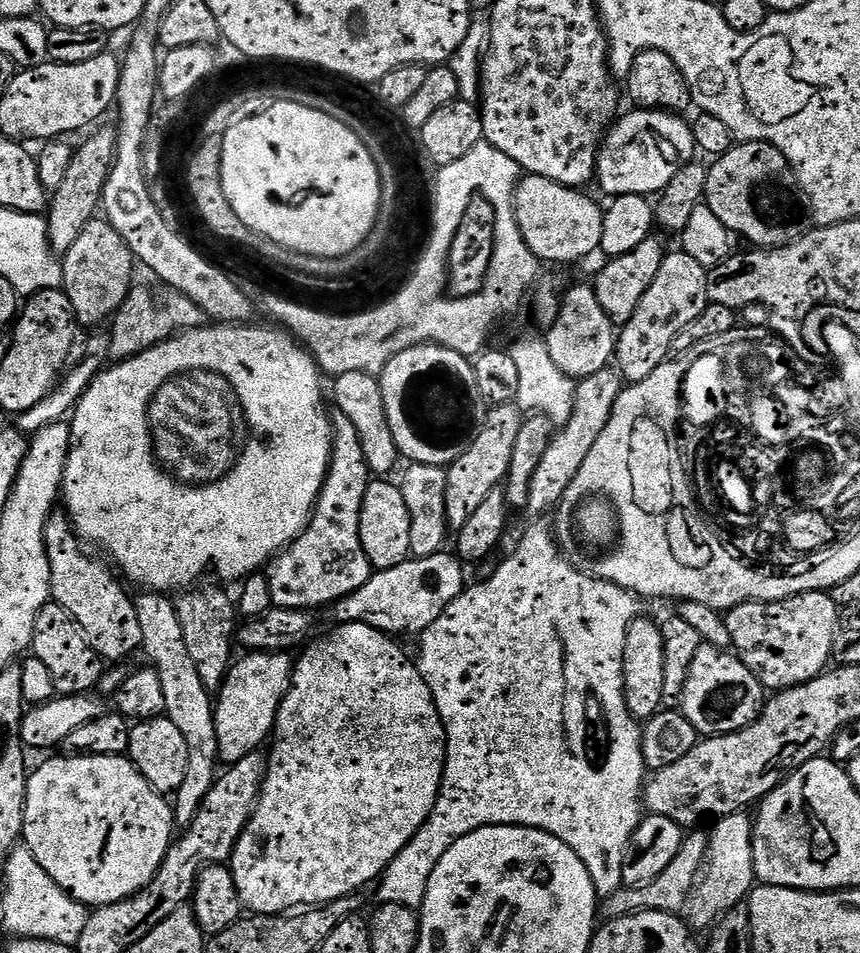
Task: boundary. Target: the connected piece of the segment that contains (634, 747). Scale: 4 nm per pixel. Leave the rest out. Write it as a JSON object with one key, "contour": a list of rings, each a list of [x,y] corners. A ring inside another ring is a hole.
{"contour":[[[532,522],[520,536],[520,544],[512,552],[503,557],[504,561],[495,565],[491,576],[481,579],[481,584],[465,587],[464,592],[424,632],[419,633],[420,660],[418,667],[422,678],[428,684],[430,694],[438,706],[438,714],[444,723],[444,734],[448,737],[448,760],[444,764],[444,785],[440,788],[438,798],[434,802],[434,810],[428,821],[402,846],[402,850],[392,859],[388,869],[378,881],[378,900],[380,904],[397,904],[407,908],[419,909],[424,904],[426,890],[430,882],[430,874],[434,874],[434,866],[442,862],[442,854],[454,846],[456,840],[461,840],[466,834],[470,834],[479,828],[490,826],[502,826],[513,824],[516,828],[537,828],[548,832],[551,836],[558,837],[586,866],[590,878],[596,887],[597,897],[607,898],[613,896],[624,884],[622,878],[622,866],[628,853],[628,844],[632,841],[632,835],[642,819],[642,797],[646,783],[646,769],[644,767],[644,755],[642,754],[643,731],[631,710],[628,709],[628,699],[624,697],[624,651],[626,650],[626,634],[630,626],[641,615],[641,597],[635,592],[629,592],[627,588],[619,588],[608,580],[597,580],[595,576],[581,570],[571,560],[565,558],[560,550],[560,545],[554,535],[553,529],[548,528],[544,522]],[[560,648],[564,651],[564,672],[560,672]],[[592,691],[596,695],[598,703],[604,707],[608,715],[608,757],[604,760],[601,768],[595,768],[592,760],[588,757],[588,704],[582,697],[576,696],[580,692]]]}

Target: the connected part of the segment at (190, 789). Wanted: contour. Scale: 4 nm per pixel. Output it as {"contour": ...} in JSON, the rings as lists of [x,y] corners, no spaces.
{"contour":[[[141,591],[135,597],[136,609],[138,610],[138,622],[142,626],[142,652],[148,655],[151,667],[156,669],[158,678],[162,678],[162,690],[166,697],[166,716],[167,719],[174,722],[174,726],[178,726],[178,730],[182,730],[182,738],[186,738],[186,746],[188,747],[188,769],[186,770],[186,778],[182,778],[182,786],[178,786],[178,790],[174,794],[174,820],[177,825],[191,825],[200,813],[204,799],[212,789],[213,782],[216,781],[218,775],[218,767],[221,763],[220,751],[218,750],[218,734],[216,733],[216,714],[214,711],[214,700],[210,695],[210,690],[202,682],[202,678],[198,678],[198,666],[194,662],[194,658],[190,658],[190,650],[186,650],[186,638],[182,638],[182,622],[178,622],[178,614],[176,606],[171,595],[162,592]]]}

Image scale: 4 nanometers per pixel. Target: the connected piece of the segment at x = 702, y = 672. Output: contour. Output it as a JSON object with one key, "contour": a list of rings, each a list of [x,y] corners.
{"contour":[[[701,643],[690,666],[690,678],[686,678],[686,690],[679,706],[679,711],[684,713],[696,733],[705,738],[741,731],[760,716],[765,703],[764,685],[739,656],[723,648],[715,648],[713,644]]]}

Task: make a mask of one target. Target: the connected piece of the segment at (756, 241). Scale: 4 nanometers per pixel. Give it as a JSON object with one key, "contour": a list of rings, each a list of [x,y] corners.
{"contour":[[[761,140],[733,143],[729,152],[711,161],[704,200],[710,210],[718,214],[722,226],[726,226],[737,237],[745,236],[752,243],[749,245],[757,249],[780,248],[784,244],[791,244],[810,224],[790,162],[782,150]]]}

